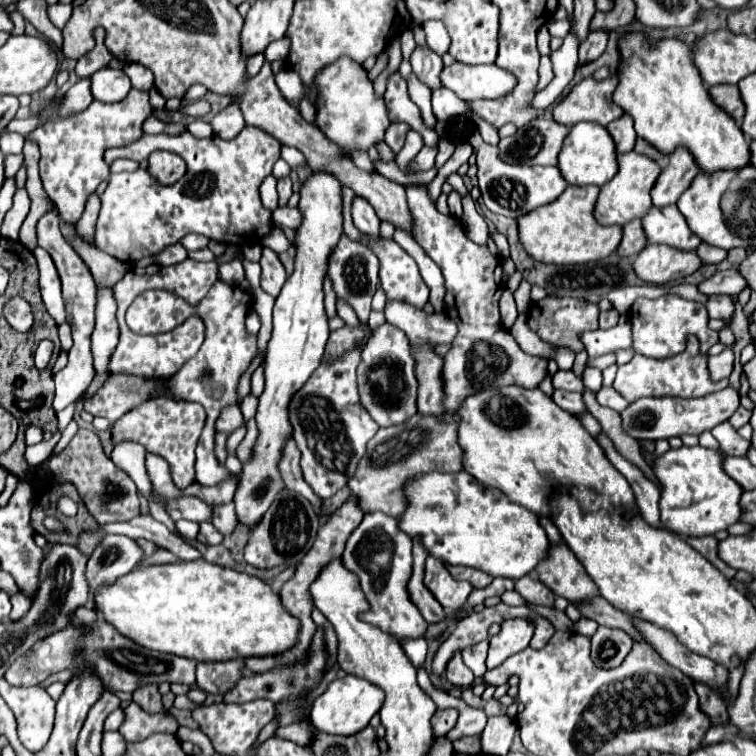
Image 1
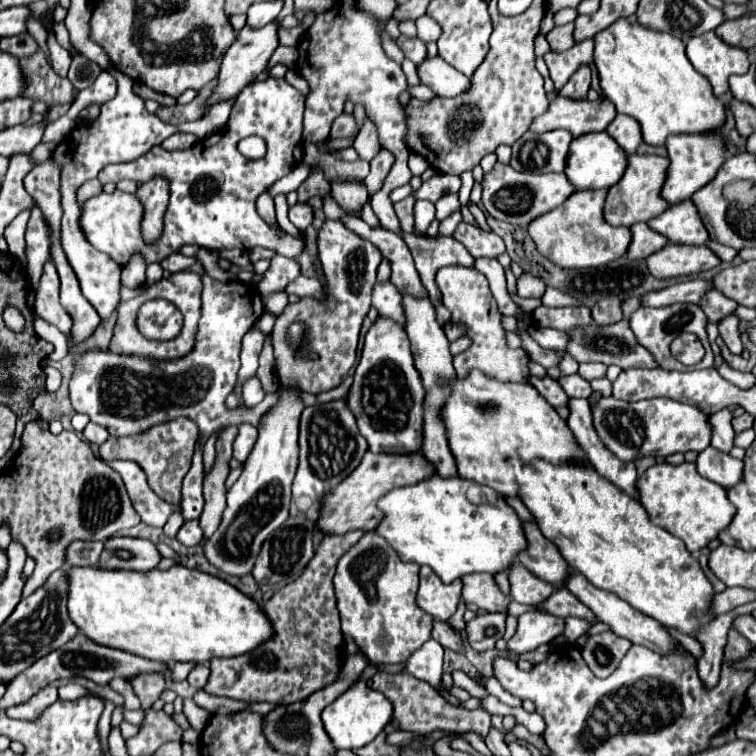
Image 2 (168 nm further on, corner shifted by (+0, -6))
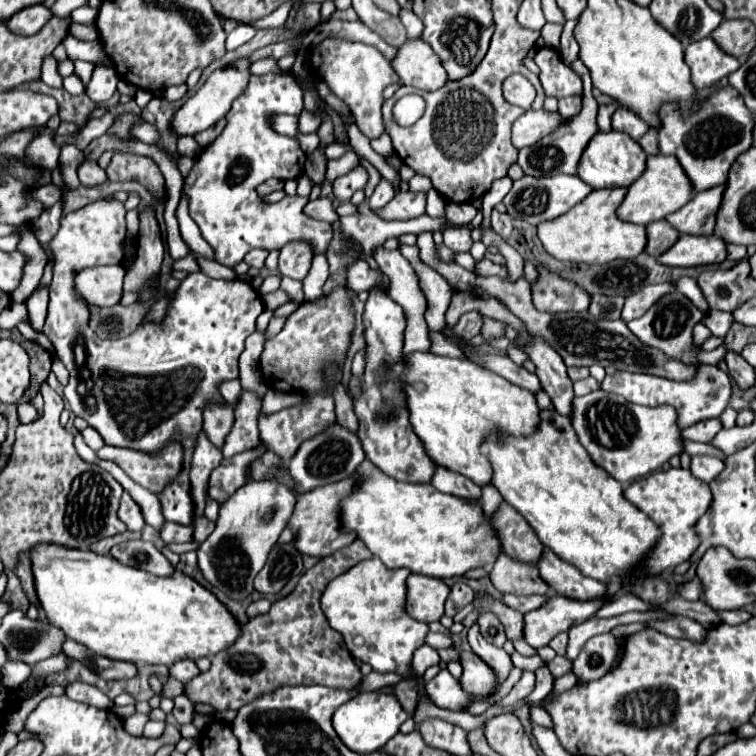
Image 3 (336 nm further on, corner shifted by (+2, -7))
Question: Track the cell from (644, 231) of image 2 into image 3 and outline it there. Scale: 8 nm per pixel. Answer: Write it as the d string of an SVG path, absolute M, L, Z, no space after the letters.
M658 220L646 226L646 236L646 252L650 256L660 256L678 240L680 234L676 234L676 230L672 230L672 226L668 226L666 220Z

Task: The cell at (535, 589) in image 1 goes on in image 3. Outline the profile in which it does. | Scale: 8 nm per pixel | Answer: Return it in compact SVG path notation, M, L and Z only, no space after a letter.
M504 552L492 566L490 580L494 588L502 594L530 596L530 594L546 594L550 590L550 586L540 578L540 572L536 566L516 562L508 558Z

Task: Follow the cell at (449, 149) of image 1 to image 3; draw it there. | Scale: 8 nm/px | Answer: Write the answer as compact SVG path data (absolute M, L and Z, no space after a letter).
M416 174L412 180L410 180L410 190L412 192L428 192L432 188L432 182L428 176L420 176Z

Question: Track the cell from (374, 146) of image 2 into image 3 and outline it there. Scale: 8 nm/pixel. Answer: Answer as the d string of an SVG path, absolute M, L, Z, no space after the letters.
M348 150L342 158L338 160L328 160L328 170L326 170L326 180L334 182L338 176L348 174L356 164L360 164L360 156L352 150Z

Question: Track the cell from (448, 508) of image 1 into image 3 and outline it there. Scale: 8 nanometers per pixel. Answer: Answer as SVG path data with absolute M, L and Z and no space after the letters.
M368 460L360 464L358 472L362 476L358 488L352 492L352 496L348 496L348 500L342 502L342 524L346 530L354 530L358 538L364 540L366 546L372 550L372 554L376 554L388 568L406 566L412 572L430 578L454 578L464 576L472 568L484 568L496 562L502 544L492 526L492 516L484 514L480 500L470 502L460 496L442 494L432 484L398 482L382 474Z

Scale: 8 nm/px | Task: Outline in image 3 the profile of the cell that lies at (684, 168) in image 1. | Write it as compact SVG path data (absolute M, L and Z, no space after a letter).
M730 86L704 100L698 112L680 112L674 104L668 104L662 106L660 116L660 152L674 154L678 158L692 184L692 192L702 192L712 186L724 184L736 156L752 146L752 112L744 106L740 94L736 94L736 90L732 90Z

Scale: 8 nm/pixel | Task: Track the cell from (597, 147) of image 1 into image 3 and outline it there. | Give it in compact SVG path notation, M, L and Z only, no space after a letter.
M614 130L610 132L596 132L592 136L592 142L588 142L580 166L578 166L578 178L588 182L588 186L596 188L618 188L618 186L630 186L642 172L646 164L646 154L642 152L638 142L632 142L626 138L626 134L618 134Z

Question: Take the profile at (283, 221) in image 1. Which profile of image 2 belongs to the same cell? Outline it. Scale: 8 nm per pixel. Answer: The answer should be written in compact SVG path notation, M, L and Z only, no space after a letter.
M296 203L294 207L290 207L290 221L298 227L298 229L306 229L312 219L314 219L314 213L312 213L312 207L308 203Z

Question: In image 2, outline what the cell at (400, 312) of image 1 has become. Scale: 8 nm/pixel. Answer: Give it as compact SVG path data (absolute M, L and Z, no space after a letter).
M390 281L376 283L372 289L372 305L378 309L378 315L390 317L404 325L404 313L402 313L402 297L398 289Z

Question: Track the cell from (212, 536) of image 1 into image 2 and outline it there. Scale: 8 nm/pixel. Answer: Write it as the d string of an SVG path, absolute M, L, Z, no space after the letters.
M184 521L184 525L180 527L176 539L182 543L182 545L200 545L202 543L202 529L198 525L198 521Z

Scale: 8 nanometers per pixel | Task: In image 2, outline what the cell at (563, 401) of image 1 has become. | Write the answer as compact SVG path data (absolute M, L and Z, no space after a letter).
M530 375L530 385L536 387L536 391L552 405L552 407L560 407L568 403L568 397L564 393L564 389L558 385L558 379L552 379L548 375L544 377L534 377Z

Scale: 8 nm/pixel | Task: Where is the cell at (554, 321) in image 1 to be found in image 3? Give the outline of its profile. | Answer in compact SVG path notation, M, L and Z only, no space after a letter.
M538 268L538 272L540 280L532 290L532 302L536 310L558 314L568 310L582 312L588 308L590 304L588 294L584 294L584 290L580 290L574 282L568 282L544 268Z

